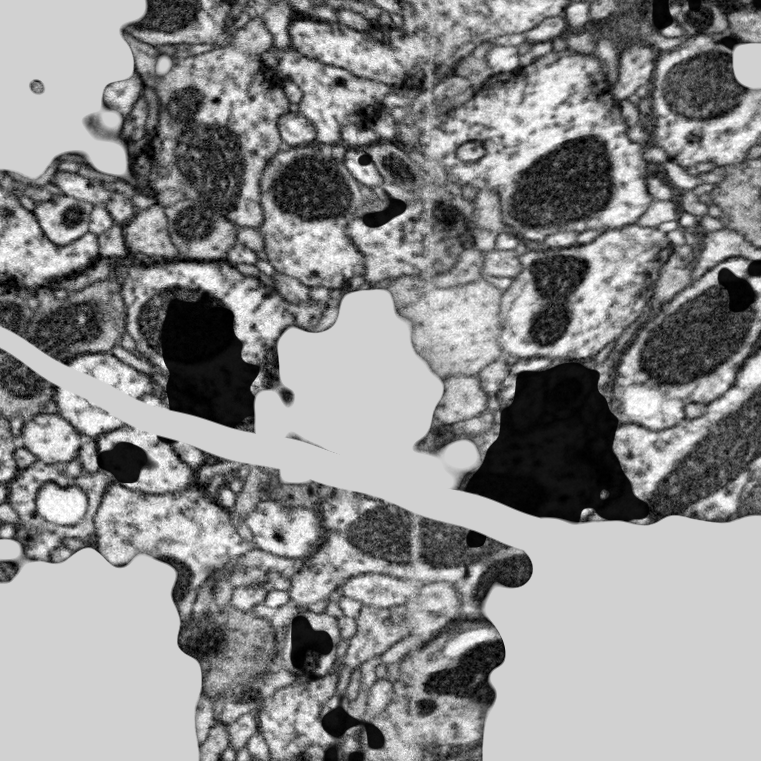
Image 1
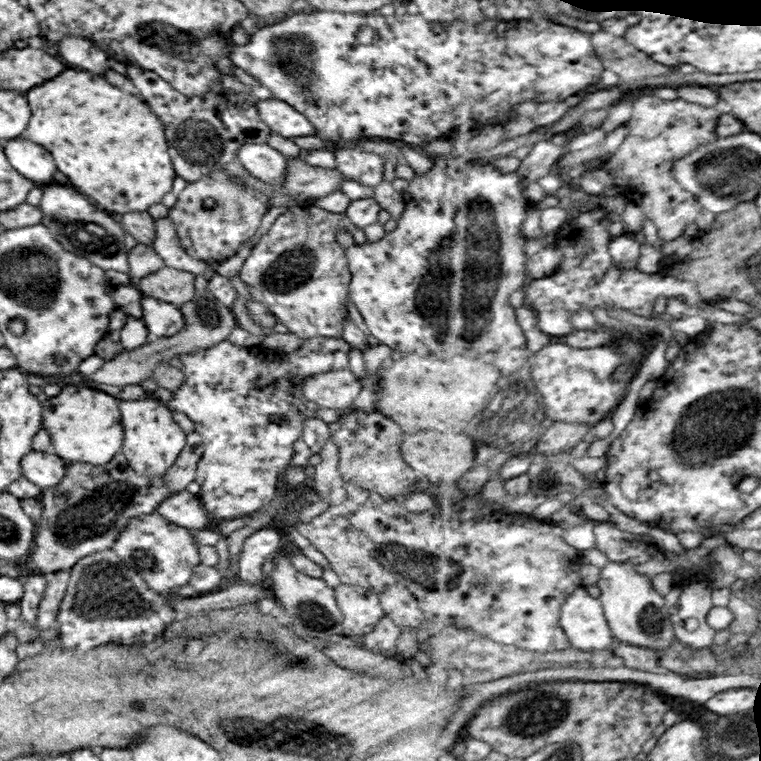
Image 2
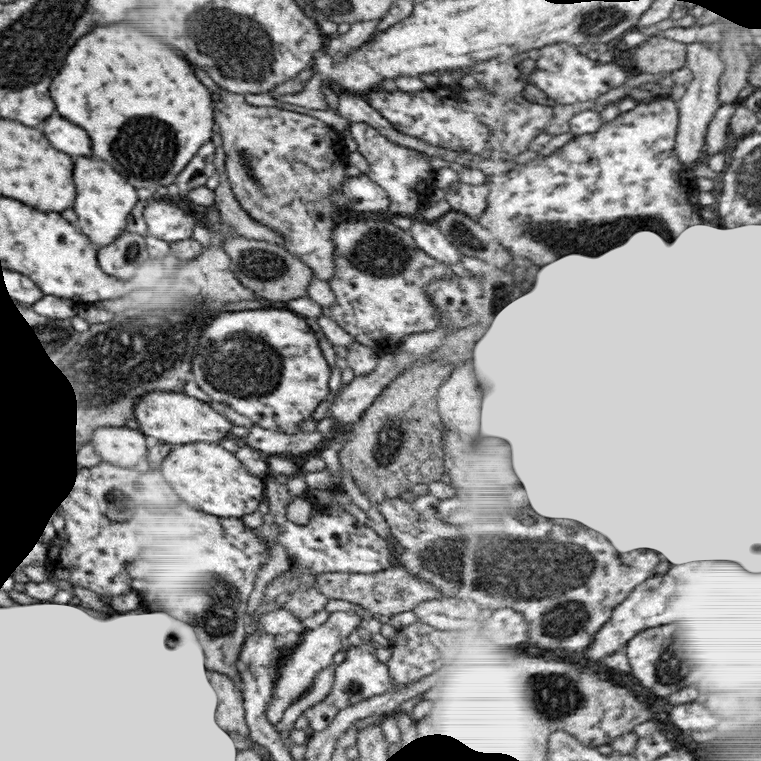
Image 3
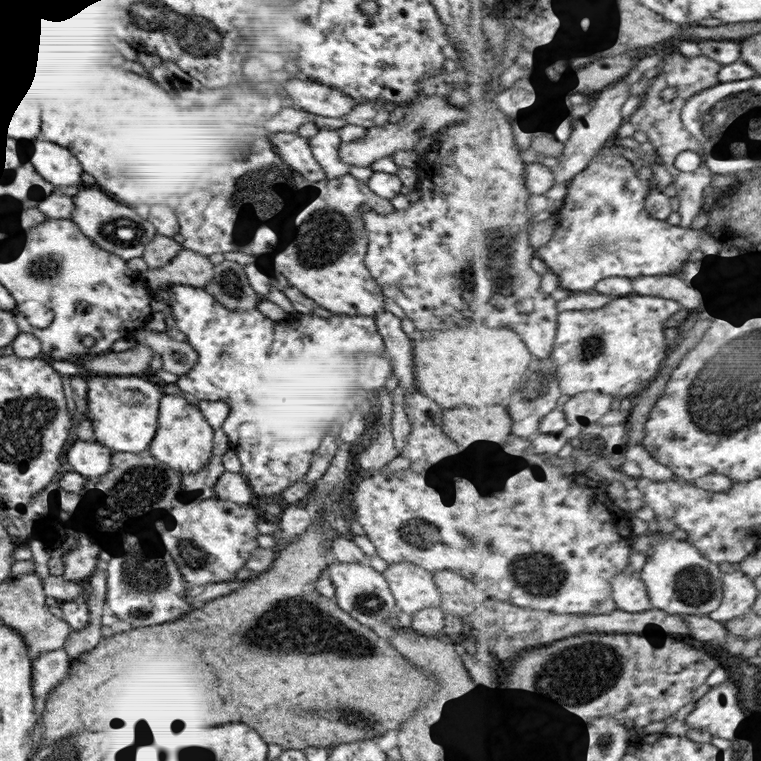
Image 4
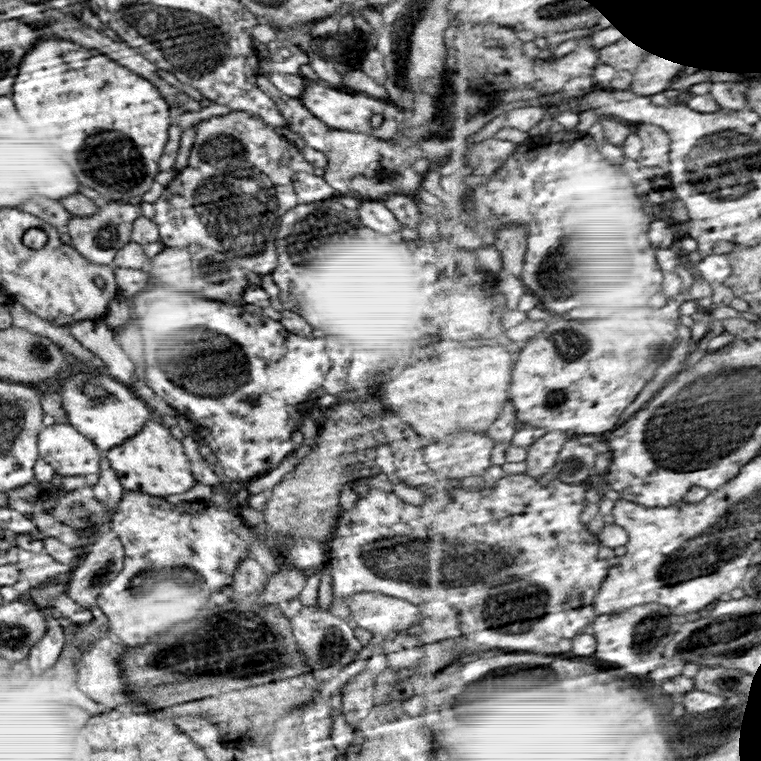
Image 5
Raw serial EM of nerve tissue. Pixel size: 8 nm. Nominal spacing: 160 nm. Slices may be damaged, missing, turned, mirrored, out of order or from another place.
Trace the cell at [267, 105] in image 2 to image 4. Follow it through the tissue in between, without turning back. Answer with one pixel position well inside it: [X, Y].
[321, 101]

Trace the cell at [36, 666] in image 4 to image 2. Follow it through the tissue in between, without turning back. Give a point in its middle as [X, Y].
[3, 656]

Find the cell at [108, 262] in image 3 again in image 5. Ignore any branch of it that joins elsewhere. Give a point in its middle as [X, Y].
[96, 238]

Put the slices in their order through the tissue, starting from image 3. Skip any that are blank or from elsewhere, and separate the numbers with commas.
3, 1, 5, 4, 2

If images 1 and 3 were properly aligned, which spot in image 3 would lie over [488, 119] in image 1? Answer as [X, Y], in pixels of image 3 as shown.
[555, 183]

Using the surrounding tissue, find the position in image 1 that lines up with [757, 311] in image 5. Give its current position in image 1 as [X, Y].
[742, 222]

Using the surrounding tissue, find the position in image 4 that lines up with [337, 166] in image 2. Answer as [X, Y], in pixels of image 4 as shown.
[352, 140]

